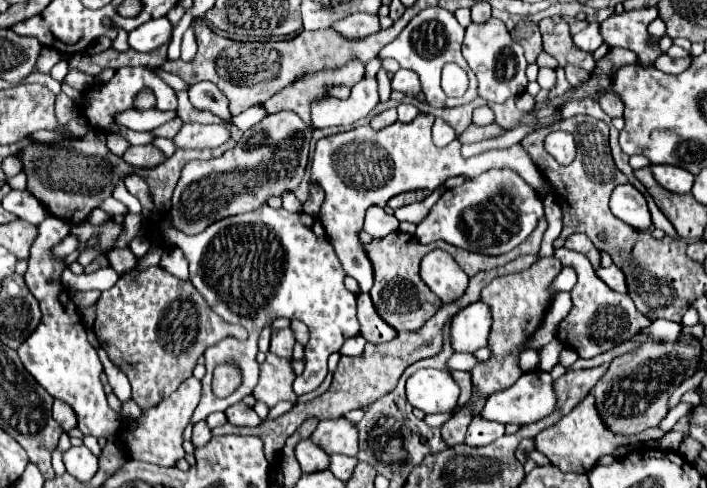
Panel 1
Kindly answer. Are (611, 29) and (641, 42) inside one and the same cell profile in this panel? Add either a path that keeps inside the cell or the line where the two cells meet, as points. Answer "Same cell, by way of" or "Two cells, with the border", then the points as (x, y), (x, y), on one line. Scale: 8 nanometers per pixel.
Same cell, by way of (625, 32)

